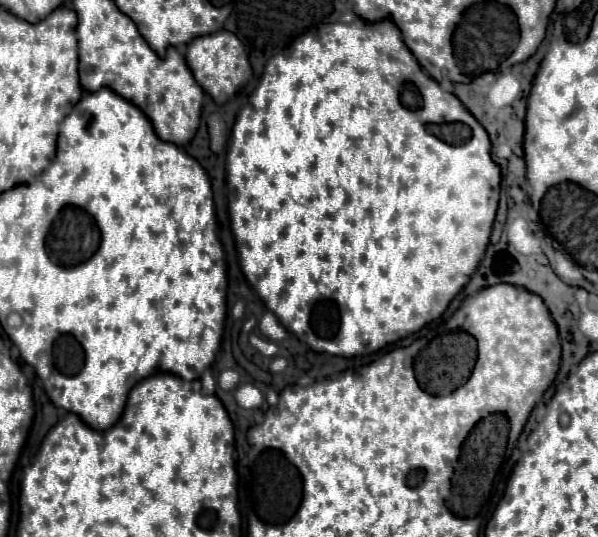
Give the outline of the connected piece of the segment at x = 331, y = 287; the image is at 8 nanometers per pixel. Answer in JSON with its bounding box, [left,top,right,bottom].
[227,17,501,357]

